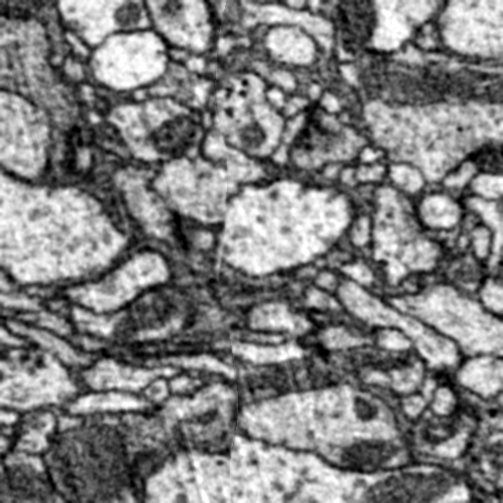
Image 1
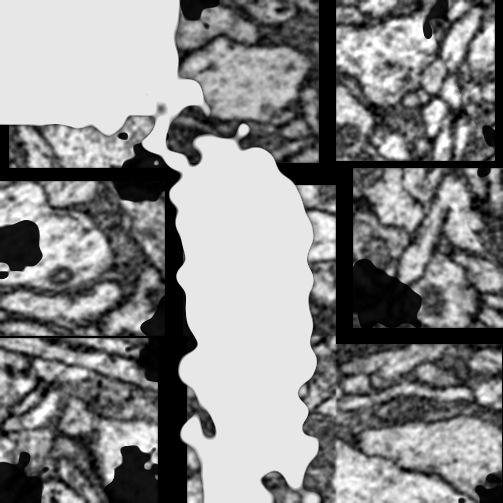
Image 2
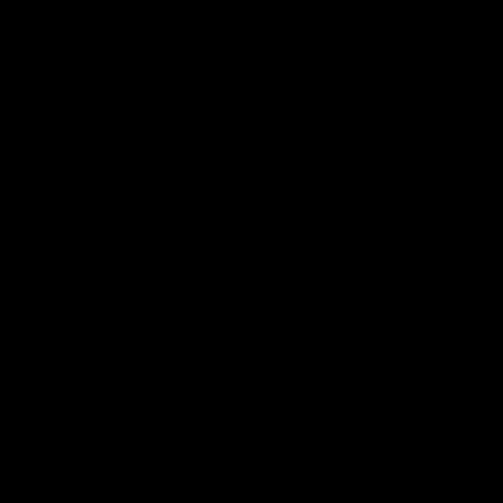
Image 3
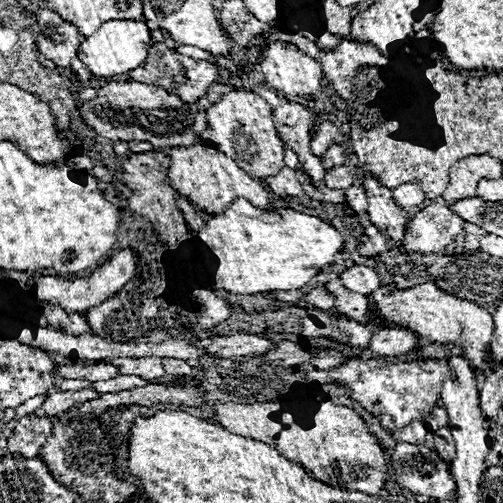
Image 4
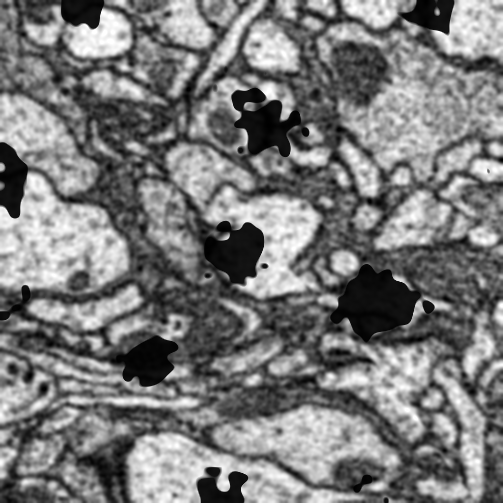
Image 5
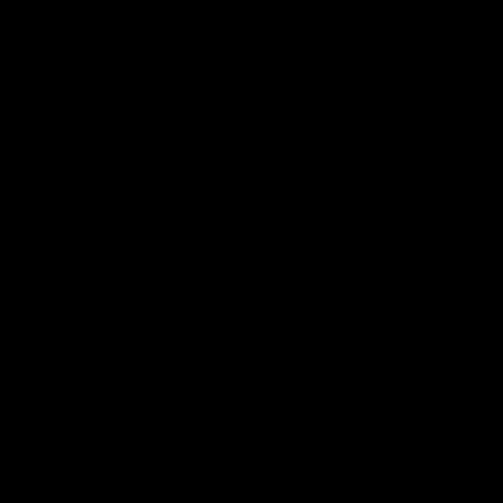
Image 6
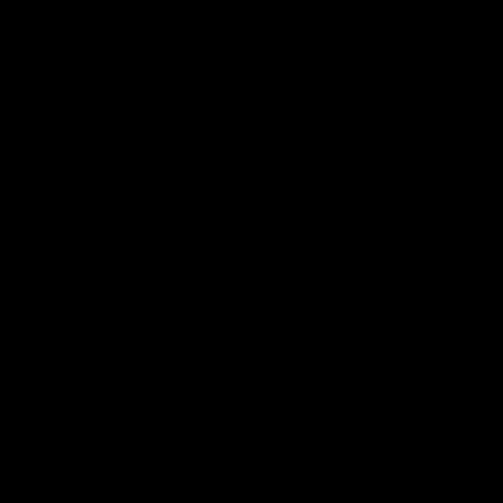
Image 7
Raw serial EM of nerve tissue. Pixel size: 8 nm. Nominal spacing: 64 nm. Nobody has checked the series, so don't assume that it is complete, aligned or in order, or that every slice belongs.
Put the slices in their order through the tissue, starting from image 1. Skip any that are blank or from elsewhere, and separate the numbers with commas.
1, 4, 5, 2

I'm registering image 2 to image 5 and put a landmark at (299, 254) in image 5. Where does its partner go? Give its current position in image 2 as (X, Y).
(294, 103)

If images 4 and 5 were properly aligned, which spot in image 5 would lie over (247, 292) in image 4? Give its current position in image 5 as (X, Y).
(274, 298)

